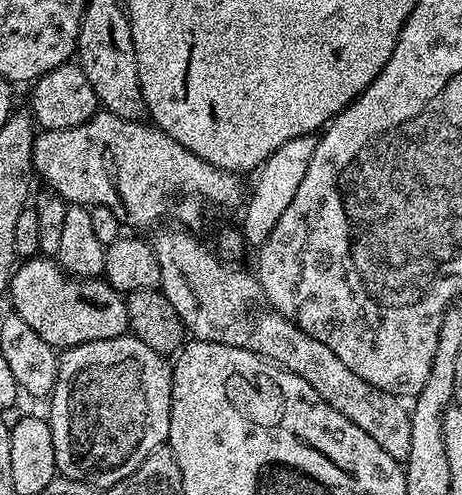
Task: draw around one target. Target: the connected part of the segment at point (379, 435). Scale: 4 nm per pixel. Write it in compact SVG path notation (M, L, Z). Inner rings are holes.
M177 226L169 227L173 228L162 227L162 232L151 240L155 258L159 258L159 290L167 298L167 302L175 306L175 314L179 314L192 339L230 344L253 352L262 360L267 360L279 368L286 368L291 374L303 378L303 382L307 382L307 386L311 386L311 390L315 390L315 394L319 394L319 398L323 398L327 406L339 410L339 414L343 414L347 422L355 422L355 426L359 426L363 434L371 434L371 438L375 438L375 442L379 442L379 446L383 446L383 450L387 450L391 458L398 462L405 461L407 454L411 454L411 418L410 409L402 397L387 394L371 386L371 382L363 382L363 378L359 378L359 374L353 373L352 370L347 370L346 364L329 347L323 346L319 338L311 338L311 334L299 330L299 326L295 326L283 314L276 312L252 271L244 272L243 269L237 268L241 266L226 262L216 251L208 252L193 237L192 231L182 230Z

